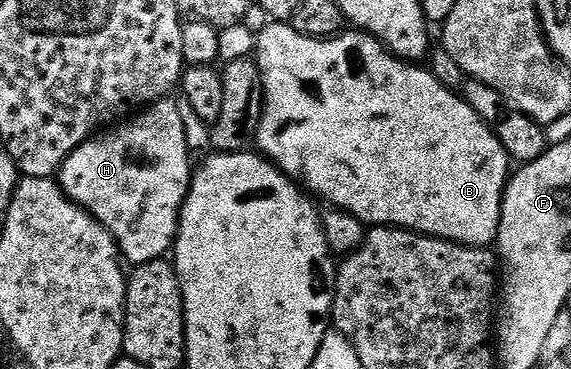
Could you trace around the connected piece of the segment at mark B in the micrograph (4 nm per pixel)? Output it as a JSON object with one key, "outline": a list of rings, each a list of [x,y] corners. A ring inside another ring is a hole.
{"outline":[[[275,20],[257,35],[257,61],[263,74],[263,115],[257,135],[258,149],[284,174],[306,187],[316,199],[324,198],[332,207],[348,210],[368,227],[402,226],[417,234],[447,238],[465,246],[490,247],[499,237],[503,194],[507,191],[507,179],[513,173],[513,159],[507,154],[498,133],[483,121],[466,98],[450,90],[430,69],[422,70],[422,65],[396,57],[374,34],[351,33],[355,34],[344,32],[333,38],[310,38],[297,32],[294,26]]]}

